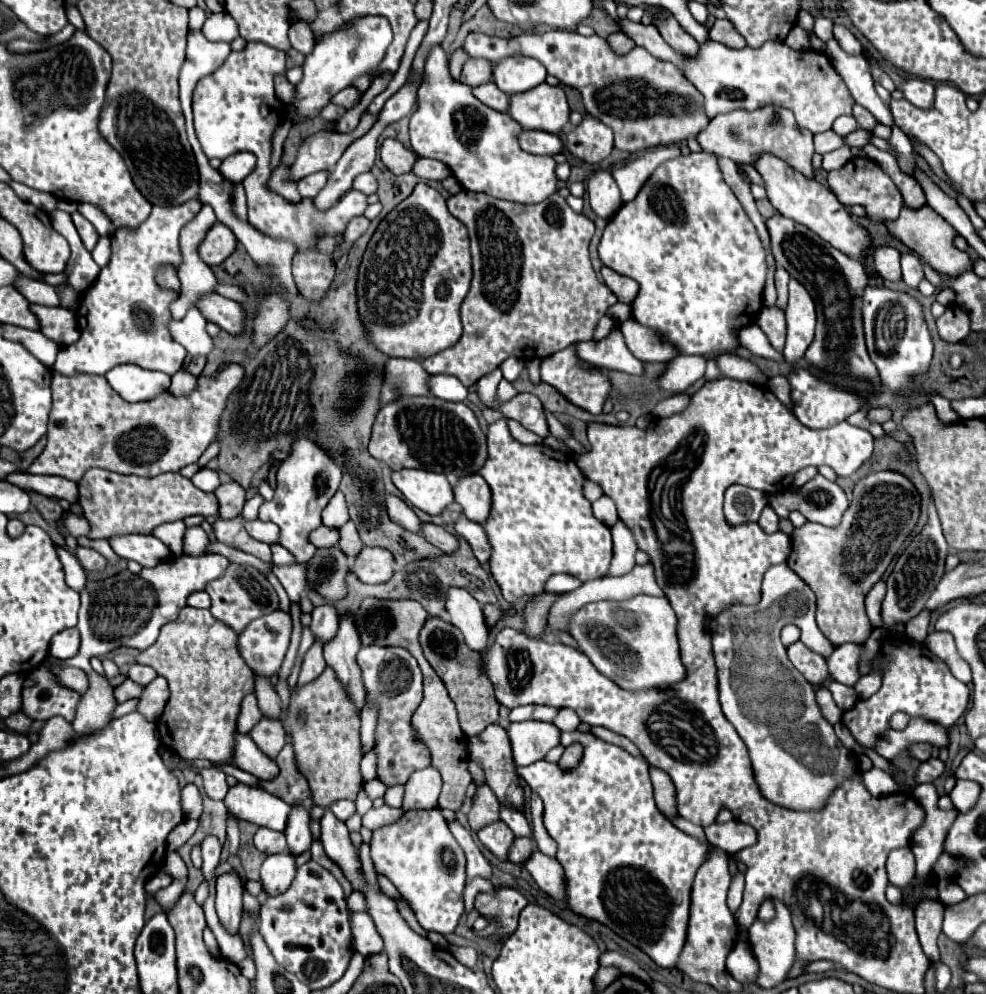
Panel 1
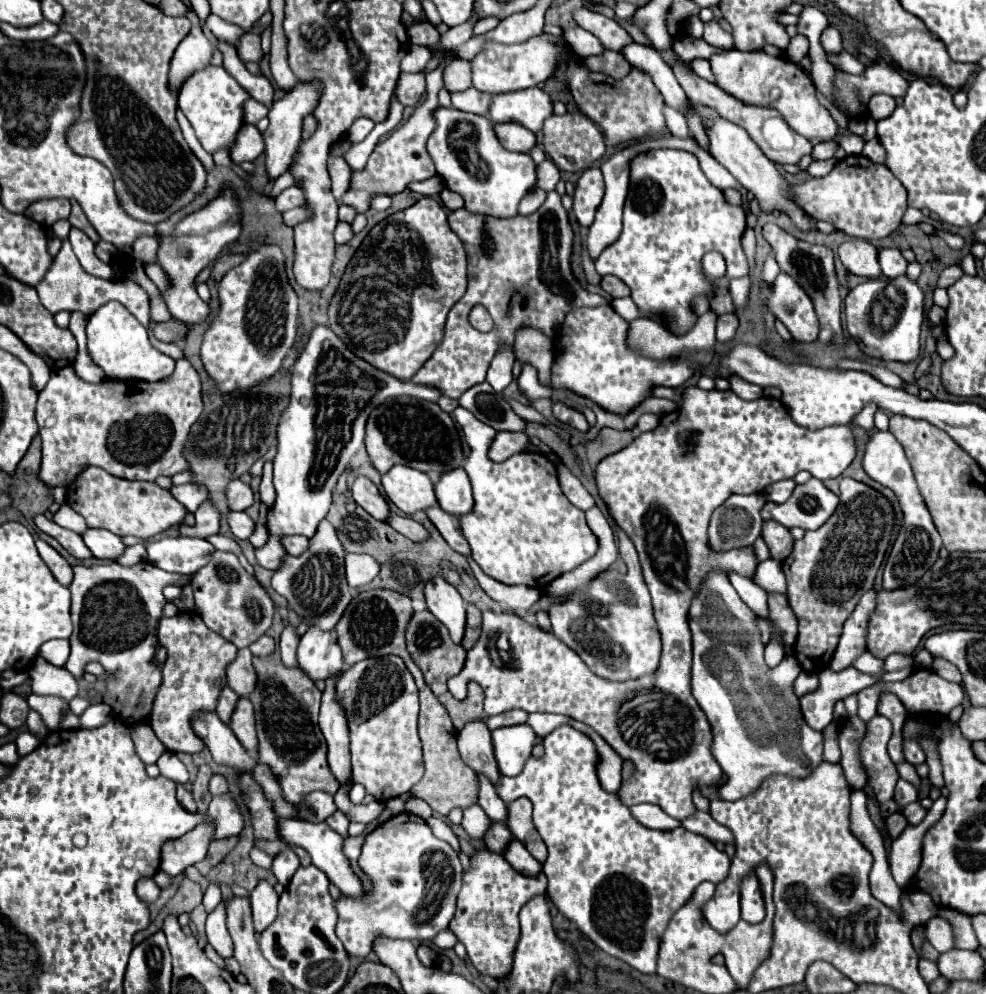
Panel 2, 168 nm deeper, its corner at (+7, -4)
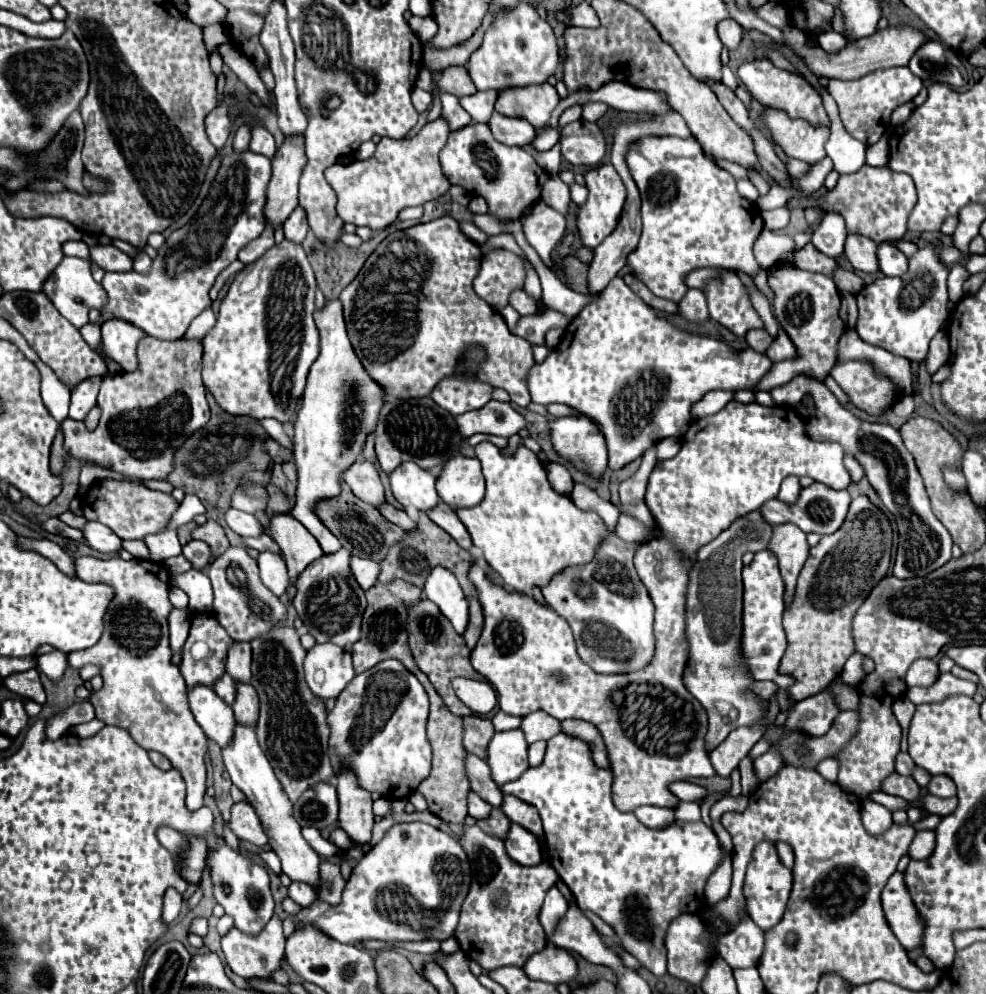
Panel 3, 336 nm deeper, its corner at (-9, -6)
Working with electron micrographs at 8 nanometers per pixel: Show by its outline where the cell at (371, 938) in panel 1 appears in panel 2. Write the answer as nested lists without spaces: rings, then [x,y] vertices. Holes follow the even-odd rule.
[[[402,812],[368,834],[362,848],[358,866],[370,878],[372,892],[360,898],[342,894],[336,900],[336,936],[350,956],[366,958],[380,936],[424,942],[448,928],[464,872],[456,850],[438,840],[422,818]]]

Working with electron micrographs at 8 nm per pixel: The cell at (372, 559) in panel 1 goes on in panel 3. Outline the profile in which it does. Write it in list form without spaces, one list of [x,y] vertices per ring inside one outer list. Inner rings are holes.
[[[352,558],[352,572],[358,580],[358,584],[362,586],[362,590],[368,590],[370,586],[374,586],[378,582],[380,576],[380,564],[374,560],[366,560],[366,558]]]

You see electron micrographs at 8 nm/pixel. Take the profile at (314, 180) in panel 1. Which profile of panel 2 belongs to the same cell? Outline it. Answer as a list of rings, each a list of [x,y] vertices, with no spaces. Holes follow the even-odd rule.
[[[290,186],[286,188],[276,200],[274,200],[274,206],[280,214],[284,214],[286,210],[292,210],[292,208],[298,208],[304,204],[304,192],[296,186]]]

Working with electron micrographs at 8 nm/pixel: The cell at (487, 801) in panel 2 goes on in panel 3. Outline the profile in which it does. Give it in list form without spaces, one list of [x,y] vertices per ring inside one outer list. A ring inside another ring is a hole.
[[[468,754],[466,758],[466,770],[468,770],[468,780],[472,782],[472,790],[486,802],[490,802],[492,806],[500,808],[502,806],[502,800],[504,800],[504,794],[500,790],[500,786],[492,780],[492,774],[490,774],[490,766]]]

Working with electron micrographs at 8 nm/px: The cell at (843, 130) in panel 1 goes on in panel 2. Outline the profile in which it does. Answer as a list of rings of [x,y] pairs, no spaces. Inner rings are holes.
[[[846,132],[842,136],[842,144],[840,146],[846,150],[846,154],[862,154],[862,144],[864,144],[864,140],[860,136],[856,136],[852,132]]]

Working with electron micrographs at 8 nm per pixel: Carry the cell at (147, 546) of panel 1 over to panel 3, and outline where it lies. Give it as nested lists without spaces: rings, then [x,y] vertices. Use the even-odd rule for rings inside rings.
[[[88,522],[82,532],[84,532],[88,546],[92,546],[94,550],[102,554],[114,554],[114,556],[122,552],[122,538],[116,536],[108,526],[100,522]]]

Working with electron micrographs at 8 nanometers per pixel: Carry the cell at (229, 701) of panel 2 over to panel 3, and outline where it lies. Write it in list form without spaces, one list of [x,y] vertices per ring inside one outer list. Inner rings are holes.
[[[224,674],[224,678],[216,684],[216,690],[214,690],[226,704],[234,704],[236,700],[236,682],[232,678],[228,678],[228,674]]]

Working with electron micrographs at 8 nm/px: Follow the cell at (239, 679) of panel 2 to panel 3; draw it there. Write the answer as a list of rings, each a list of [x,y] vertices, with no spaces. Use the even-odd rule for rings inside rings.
[[[236,642],[232,650],[228,650],[226,672],[236,682],[244,682],[244,684],[252,682],[252,648],[248,642]]]

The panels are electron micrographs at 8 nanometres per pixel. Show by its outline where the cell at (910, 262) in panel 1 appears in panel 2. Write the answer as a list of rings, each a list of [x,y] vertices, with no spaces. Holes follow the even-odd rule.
[[[880,248],[878,250],[878,262],[880,262],[880,270],[886,278],[894,278],[906,272],[908,262],[904,260],[904,256],[900,254],[898,248]]]

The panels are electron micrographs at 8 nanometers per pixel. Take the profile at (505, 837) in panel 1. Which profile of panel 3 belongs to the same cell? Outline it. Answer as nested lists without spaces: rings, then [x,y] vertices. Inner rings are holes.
[[[474,792],[468,796],[468,814],[474,816],[476,820],[484,820],[488,818],[492,812],[492,806],[488,806],[488,802],[484,802],[480,796],[476,796]]]

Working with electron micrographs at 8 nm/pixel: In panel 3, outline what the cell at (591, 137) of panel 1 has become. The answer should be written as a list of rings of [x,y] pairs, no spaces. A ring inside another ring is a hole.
[[[580,118],[562,128],[560,148],[570,164],[596,166],[606,154],[606,140],[598,124]]]

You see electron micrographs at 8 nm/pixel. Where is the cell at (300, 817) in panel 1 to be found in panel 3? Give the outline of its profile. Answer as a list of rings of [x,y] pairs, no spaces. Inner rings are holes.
[[[292,882],[288,886],[288,896],[298,902],[300,906],[310,906],[316,900],[316,894],[312,890],[312,886],[306,886],[306,882]]]

